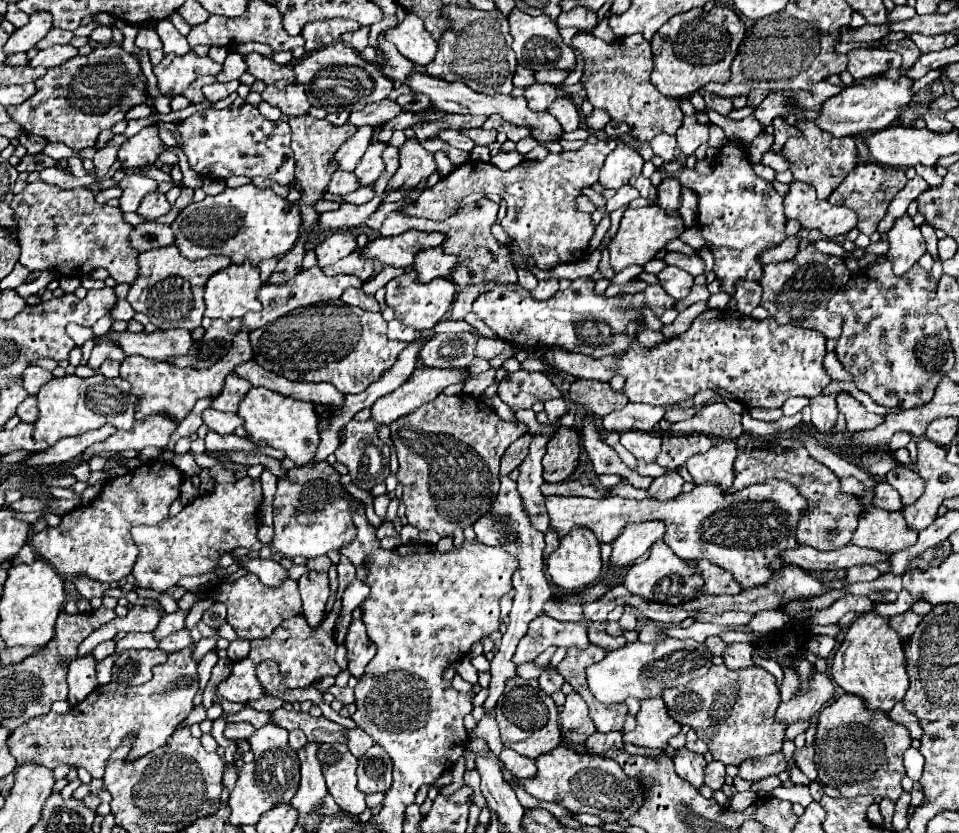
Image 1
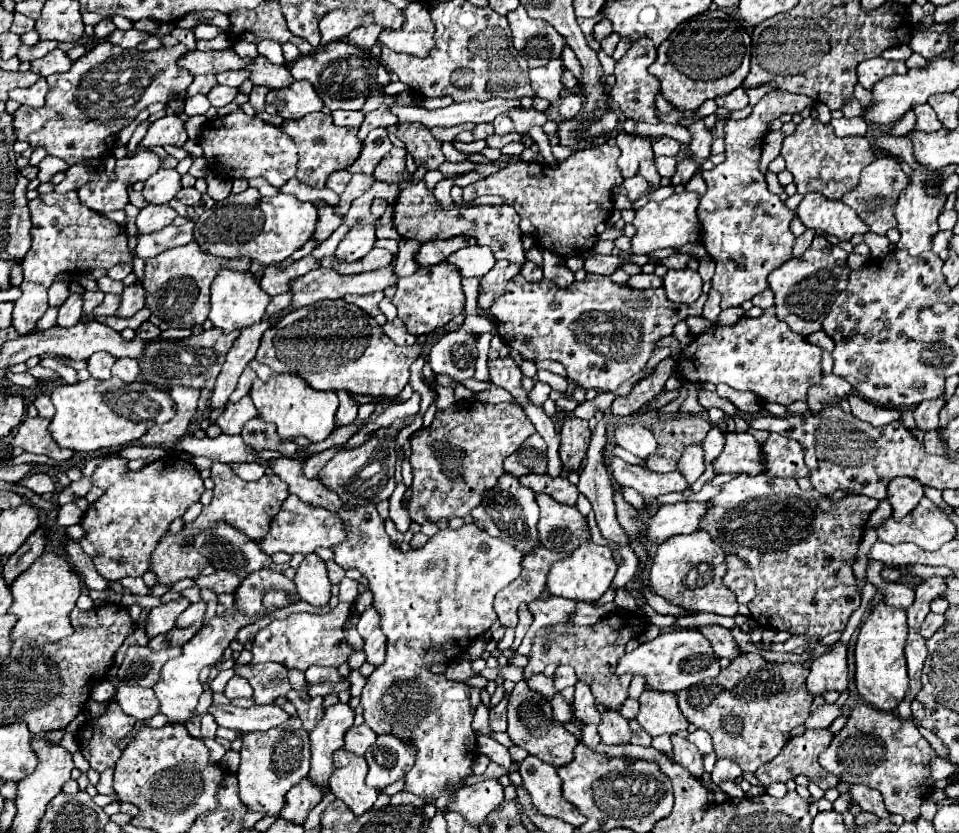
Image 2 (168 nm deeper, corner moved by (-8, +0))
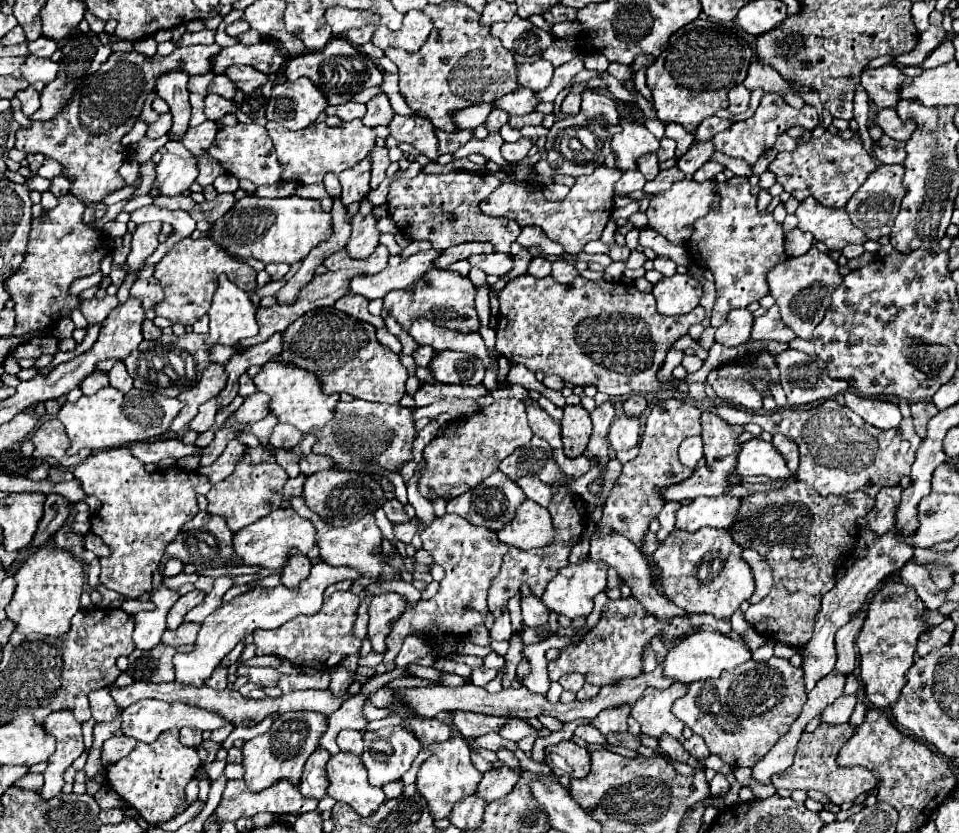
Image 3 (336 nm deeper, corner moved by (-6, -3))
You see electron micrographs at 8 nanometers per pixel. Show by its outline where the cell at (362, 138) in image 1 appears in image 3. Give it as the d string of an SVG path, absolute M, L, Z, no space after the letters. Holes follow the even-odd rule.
M381 93L379 97L373 97L367 103L367 113L363 117L363 125L367 127L377 127L377 125L389 125L393 119L393 109L389 105L389 99L385 93Z

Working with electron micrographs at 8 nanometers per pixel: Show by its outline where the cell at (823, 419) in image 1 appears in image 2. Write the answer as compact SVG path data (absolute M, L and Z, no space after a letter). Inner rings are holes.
M823 374L821 384L815 384L809 388L809 400L807 406L811 412L819 412L829 402L839 402L851 392L851 386L847 380L835 376L835 374Z

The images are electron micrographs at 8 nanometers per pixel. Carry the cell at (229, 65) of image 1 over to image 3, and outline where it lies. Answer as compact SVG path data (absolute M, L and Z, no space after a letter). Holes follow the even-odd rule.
M215 75L215 79L209 85L209 93L217 93L217 95L223 95L225 99L233 99L237 93L237 87L231 79L227 79L227 75Z

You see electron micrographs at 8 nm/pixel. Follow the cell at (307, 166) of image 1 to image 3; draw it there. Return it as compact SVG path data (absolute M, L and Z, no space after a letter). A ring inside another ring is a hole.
M359 119L351 123L341 123L339 127L327 127L325 123L311 123L303 131L289 131L283 125L267 123L267 133L275 145L275 151L285 165L283 179L293 181L297 185L313 185L321 183L325 173L341 173L349 167L355 167L361 159L367 157L371 147L375 145L375 131L365 127Z

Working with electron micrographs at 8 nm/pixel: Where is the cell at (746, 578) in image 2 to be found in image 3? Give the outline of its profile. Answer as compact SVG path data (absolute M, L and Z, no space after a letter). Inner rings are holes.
M745 549L742 557L752 569L755 580L755 592L750 598L750 602L759 602L768 595L771 589L771 583L773 584L771 569L767 565L765 557L759 555L753 549Z

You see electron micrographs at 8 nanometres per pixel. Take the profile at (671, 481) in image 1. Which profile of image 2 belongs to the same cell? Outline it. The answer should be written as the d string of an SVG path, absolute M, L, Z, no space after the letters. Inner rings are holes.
M691 444L689 448L685 448L679 460L679 472L685 476L689 484L693 484L705 472L705 458L701 444Z

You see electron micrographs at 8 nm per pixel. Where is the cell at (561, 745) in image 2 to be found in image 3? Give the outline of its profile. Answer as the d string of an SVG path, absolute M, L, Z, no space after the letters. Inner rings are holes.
M561 741L557 743L557 755L565 759L567 763L567 771L559 773L557 767L553 765L553 773L555 775L569 775L569 777L585 777L591 769L591 761L589 761L589 751L575 745L573 741Z

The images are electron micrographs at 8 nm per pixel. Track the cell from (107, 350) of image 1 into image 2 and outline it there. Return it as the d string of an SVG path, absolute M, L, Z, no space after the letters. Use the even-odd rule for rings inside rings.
M95 352L87 362L87 370L97 380L109 380L111 378L111 366L115 364L115 360L117 358L107 354L107 352Z

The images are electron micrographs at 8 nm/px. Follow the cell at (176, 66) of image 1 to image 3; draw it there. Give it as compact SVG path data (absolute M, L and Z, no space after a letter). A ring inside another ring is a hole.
M257 43L257 45L241 45L227 47L215 57L211 57L211 71L213 73L225 73L231 65L251 65L263 73L277 73L285 57L269 43Z

